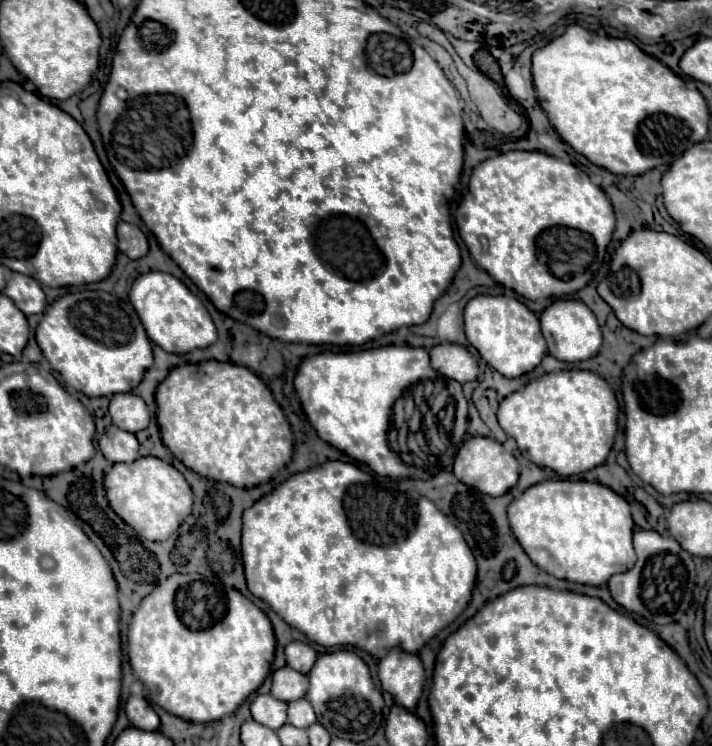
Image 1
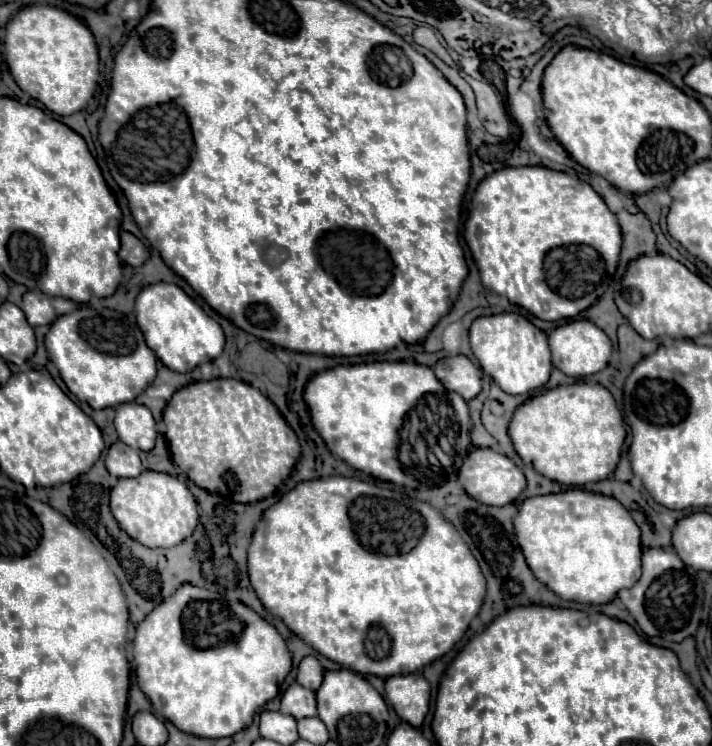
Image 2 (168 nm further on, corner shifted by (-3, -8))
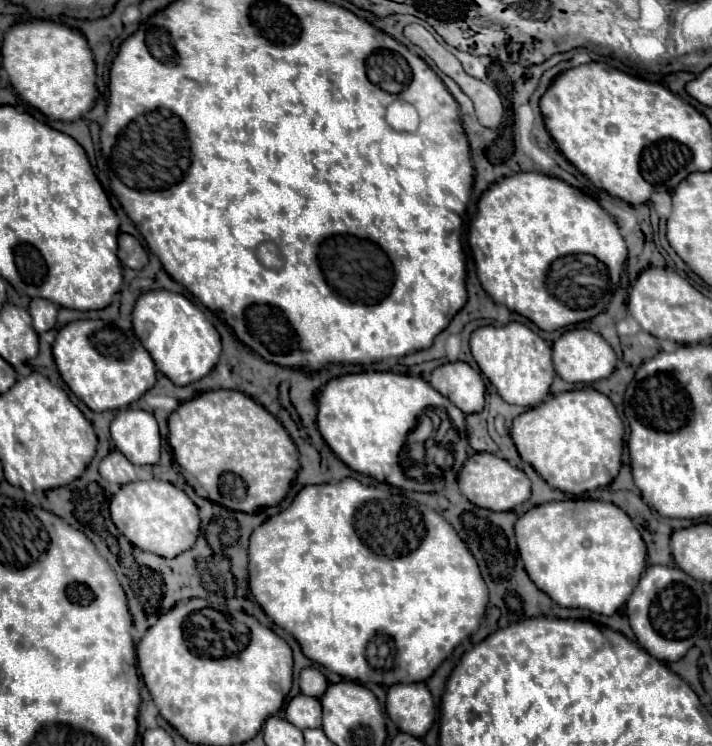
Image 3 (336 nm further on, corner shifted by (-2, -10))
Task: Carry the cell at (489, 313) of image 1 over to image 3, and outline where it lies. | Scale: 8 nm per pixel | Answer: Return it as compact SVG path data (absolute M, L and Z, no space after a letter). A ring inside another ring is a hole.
M509 322L507 326L483 326L471 334L471 354L479 364L481 372L497 388L499 396L517 406L535 408L547 394L555 378L551 362L551 344L547 344L539 334L529 330L525 324Z

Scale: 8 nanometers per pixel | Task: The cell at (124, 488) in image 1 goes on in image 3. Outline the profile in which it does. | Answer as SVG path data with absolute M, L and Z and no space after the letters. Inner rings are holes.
M163 480L131 482L111 498L111 518L119 532L137 548L163 556L175 558L189 550L199 536L199 514L191 498Z

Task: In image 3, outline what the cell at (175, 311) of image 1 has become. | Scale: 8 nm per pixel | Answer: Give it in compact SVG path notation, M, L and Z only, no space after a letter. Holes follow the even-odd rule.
M153 290L139 296L133 310L133 330L147 352L175 386L187 386L207 376L221 354L221 340L203 310L181 294L167 290Z

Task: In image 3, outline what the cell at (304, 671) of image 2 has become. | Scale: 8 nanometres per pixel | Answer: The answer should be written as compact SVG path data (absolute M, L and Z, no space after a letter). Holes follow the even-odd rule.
M305 668L299 676L299 686L301 692L305 696L313 696L313 698L321 698L329 686L327 678L317 670L317 668Z

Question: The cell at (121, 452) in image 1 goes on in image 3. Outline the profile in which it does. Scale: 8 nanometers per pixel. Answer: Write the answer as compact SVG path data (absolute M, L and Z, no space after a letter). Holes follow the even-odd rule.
M117 450L109 452L109 456L101 460L99 474L113 484L129 484L137 480L135 466L131 466L131 462L127 462L127 458L123 458L123 454L119 454Z

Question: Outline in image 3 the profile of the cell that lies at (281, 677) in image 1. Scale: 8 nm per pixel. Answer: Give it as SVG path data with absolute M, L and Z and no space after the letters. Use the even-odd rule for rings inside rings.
M299 694L287 704L285 718L299 730L321 728L321 702L317 698Z

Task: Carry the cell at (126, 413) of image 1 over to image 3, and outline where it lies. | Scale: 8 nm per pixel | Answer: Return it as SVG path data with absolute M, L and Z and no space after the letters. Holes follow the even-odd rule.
M125 408L115 416L111 422L111 440L135 466L153 466L159 462L159 426L153 414L141 408Z

